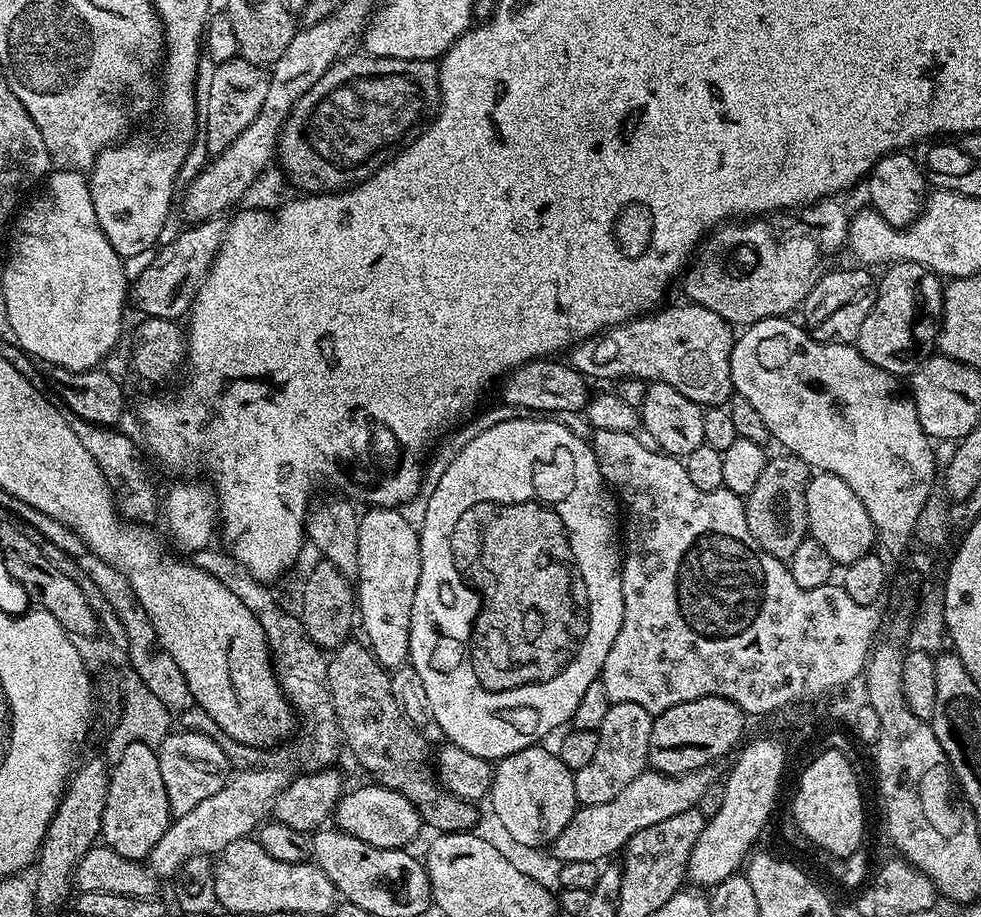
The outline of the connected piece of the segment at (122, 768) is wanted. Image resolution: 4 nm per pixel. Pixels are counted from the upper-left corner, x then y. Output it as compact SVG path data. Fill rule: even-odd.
M142 741L126 747L120 759L111 765L105 812L102 814L100 836L107 847L131 860L143 861L154 850L158 838L166 834L174 817L158 770L156 748Z

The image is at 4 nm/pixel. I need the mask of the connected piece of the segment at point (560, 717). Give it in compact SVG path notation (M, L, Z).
M524 418L528 420L500 420L489 428L484 428L448 465L444 473L436 480L432 493L428 496L428 505L424 508L424 525L419 525L420 553L422 554L422 574L418 578L418 594L414 594L414 610L410 618L410 646L408 654L410 657L410 668L416 671L420 684L424 687L424 696L428 699L428 708L436 719L438 727L444 731L444 740L449 744L457 744L462 750L470 750L470 754L478 754L478 758L495 762L504 756L514 754L518 750L526 750L539 745L543 736L551 734L555 728L563 729L569 723L578 710L578 702L582 702L582 694L586 694L590 682L599 680L600 671L606 662L606 654L610 654L610 646L614 646L614 638L618 638L618 630L624 621L624 603L622 602L622 516L618 511L618 500L604 483L602 474L598 470L598 462L592 453L591 443L580 436L575 436L564 424L559 424L556 418Z

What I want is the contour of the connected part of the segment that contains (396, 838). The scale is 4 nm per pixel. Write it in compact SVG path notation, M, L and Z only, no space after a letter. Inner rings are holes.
M367 782L361 788L345 791L341 795L340 801L336 803L334 813L335 827L346 834L354 834L354 838L362 838L362 842L366 842L370 846L378 846L379 848L404 848L408 843L419 834L422 829L422 821L418 809L408 801L405 796L398 794L394 790L390 790L384 784L375 782Z

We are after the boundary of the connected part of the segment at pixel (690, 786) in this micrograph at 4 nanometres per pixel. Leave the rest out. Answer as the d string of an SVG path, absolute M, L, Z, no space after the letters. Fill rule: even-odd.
M705 766L696 772L683 772L680 776L667 776L665 772L645 770L625 786L610 802L602 806L580 806L570 818L566 830L550 846L556 862L604 862L607 856L621 851L638 830L646 826L658 826L674 814L686 814L686 810L697 807L712 784L717 783L715 767Z

